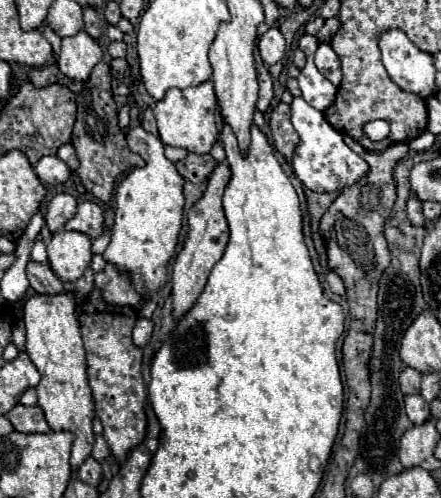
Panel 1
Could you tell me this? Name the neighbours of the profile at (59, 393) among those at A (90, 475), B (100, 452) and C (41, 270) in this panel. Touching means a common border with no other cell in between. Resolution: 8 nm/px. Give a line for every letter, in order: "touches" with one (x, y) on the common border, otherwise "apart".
A: touches (82, 463)
B: touches (93, 445)
C: touches (51, 293)

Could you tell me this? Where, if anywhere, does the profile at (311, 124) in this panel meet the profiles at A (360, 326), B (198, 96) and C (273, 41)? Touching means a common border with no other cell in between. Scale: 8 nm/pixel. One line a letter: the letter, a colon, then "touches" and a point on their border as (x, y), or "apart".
A: touches (361, 178)
B: apart
C: apart

